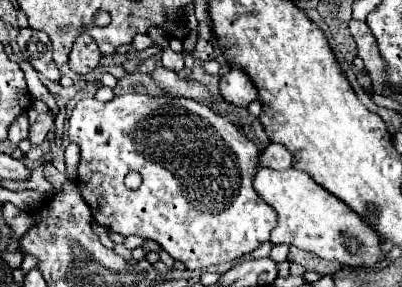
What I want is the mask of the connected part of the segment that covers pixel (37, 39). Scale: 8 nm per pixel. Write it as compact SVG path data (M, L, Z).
M21 28L19 38L17 38L21 56L37 70L41 72L47 80L59 82L61 72L57 64L51 58L51 40L45 32L37 32L33 28Z

